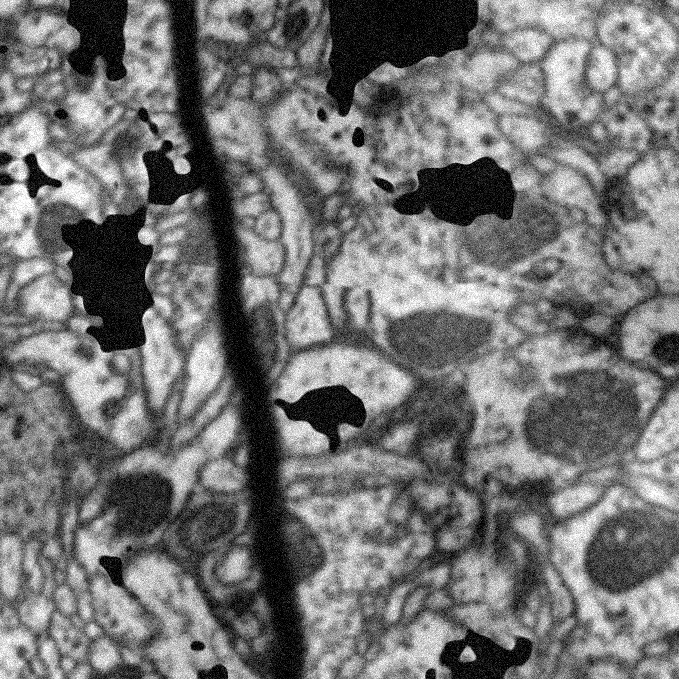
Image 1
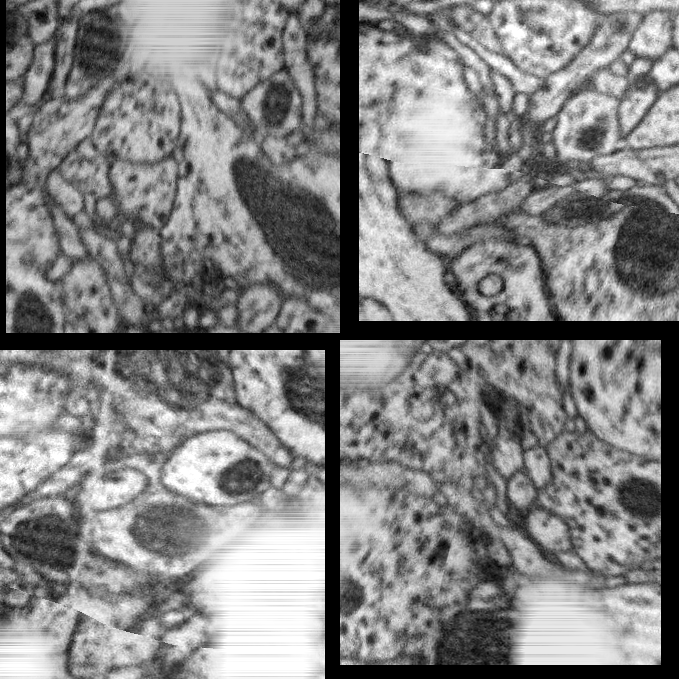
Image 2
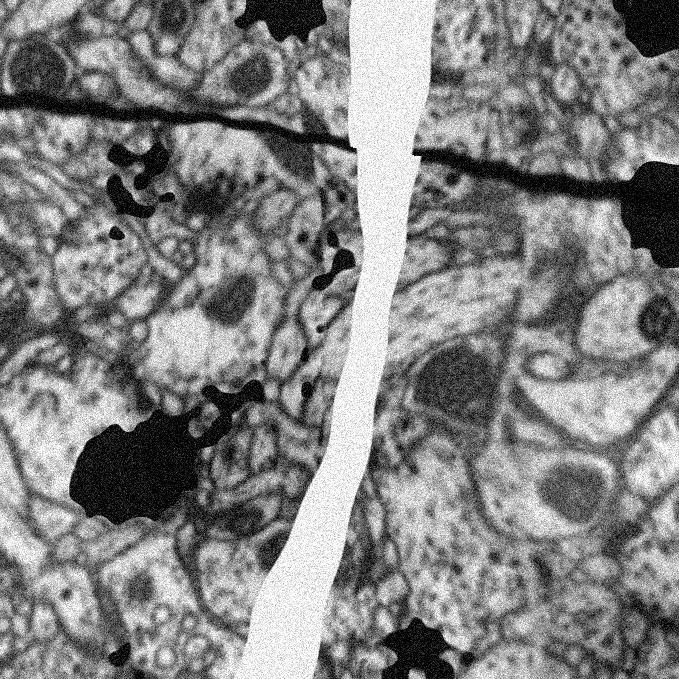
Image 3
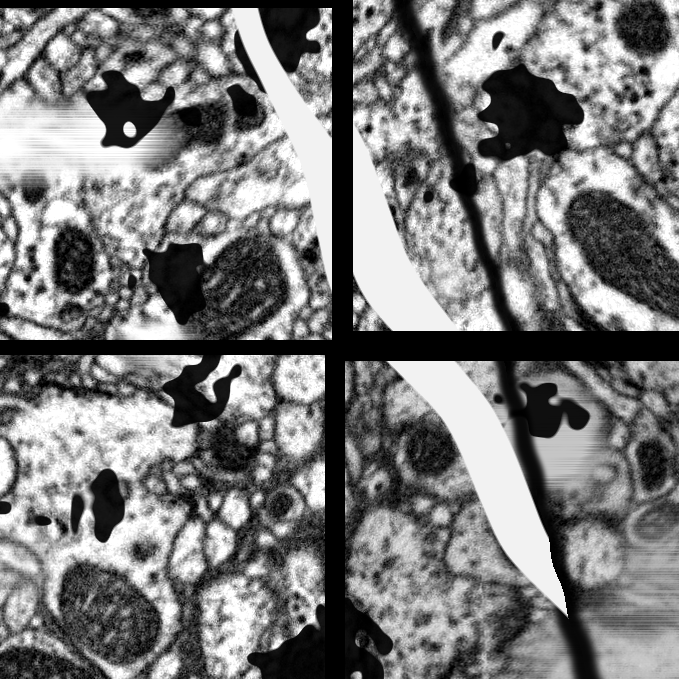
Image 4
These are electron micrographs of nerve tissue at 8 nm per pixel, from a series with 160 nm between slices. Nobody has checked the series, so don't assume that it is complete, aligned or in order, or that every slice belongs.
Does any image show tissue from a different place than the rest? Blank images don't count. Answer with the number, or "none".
none

